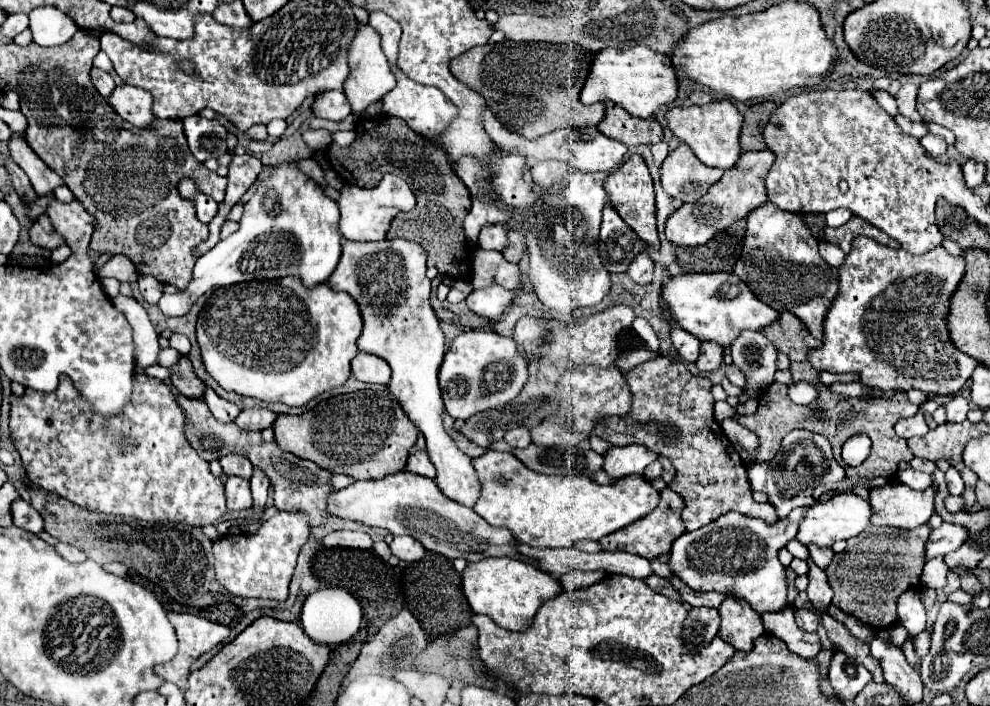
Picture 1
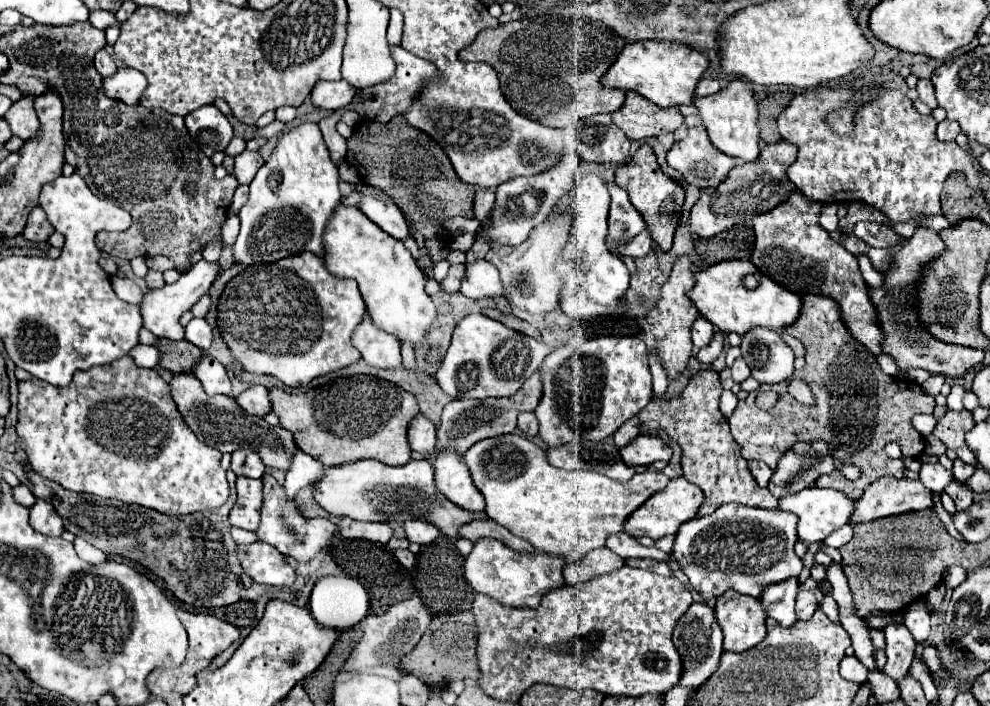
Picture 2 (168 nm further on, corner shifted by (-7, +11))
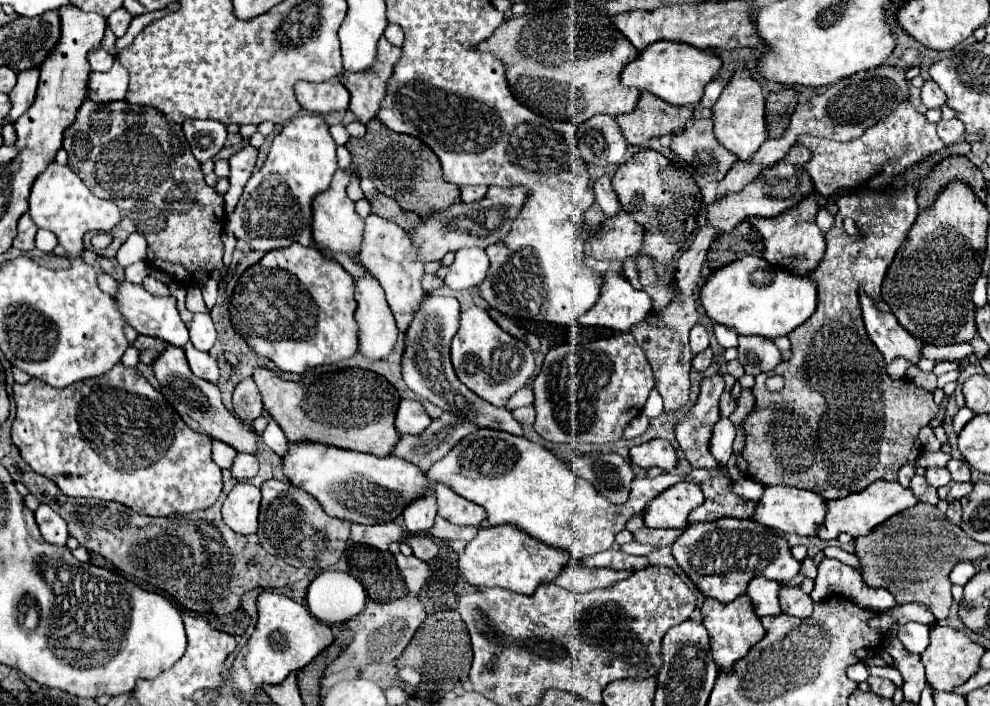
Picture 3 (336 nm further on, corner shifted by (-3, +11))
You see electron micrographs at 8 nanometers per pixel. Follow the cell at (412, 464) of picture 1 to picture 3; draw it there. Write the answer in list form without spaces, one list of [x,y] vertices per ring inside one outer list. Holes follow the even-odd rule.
[[[408,398],[400,400],[398,412],[396,412],[396,430],[400,434],[420,434],[422,430],[426,430],[430,422],[432,420],[420,402],[408,400]]]

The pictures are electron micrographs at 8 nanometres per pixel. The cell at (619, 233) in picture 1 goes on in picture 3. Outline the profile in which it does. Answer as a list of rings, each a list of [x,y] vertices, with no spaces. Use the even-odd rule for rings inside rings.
[[[604,174],[600,176],[596,182],[594,182],[594,192],[596,192],[596,204],[608,214],[608,216],[616,216],[622,206],[618,202],[618,196],[616,192],[612,190],[612,184],[610,184],[610,176]]]

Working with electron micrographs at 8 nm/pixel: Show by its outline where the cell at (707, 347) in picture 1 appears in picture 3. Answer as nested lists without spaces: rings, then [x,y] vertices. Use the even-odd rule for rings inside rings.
[[[708,348],[708,350],[700,352],[698,356],[694,356],[694,360],[692,360],[692,366],[694,366],[694,370],[698,370],[698,372],[704,372],[704,370],[710,366],[710,362],[712,362],[712,350]]]

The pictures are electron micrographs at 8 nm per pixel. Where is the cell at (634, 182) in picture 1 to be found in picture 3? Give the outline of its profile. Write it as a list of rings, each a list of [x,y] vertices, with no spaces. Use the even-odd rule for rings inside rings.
[[[640,150],[616,170],[612,176],[612,188],[616,190],[624,212],[644,228],[644,240],[634,258],[648,256],[660,264],[672,262],[694,232],[694,216],[702,208],[700,188],[688,172],[688,166],[684,168],[684,164],[668,160],[656,150]]]

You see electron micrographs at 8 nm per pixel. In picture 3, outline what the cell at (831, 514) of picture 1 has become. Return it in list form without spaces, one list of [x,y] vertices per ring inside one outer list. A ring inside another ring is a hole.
[[[770,486],[764,490],[762,498],[758,498],[758,508],[754,510],[754,520],[762,526],[768,526],[778,532],[800,534],[800,536],[814,536],[816,528],[822,524],[826,516],[826,500],[820,494],[802,488],[790,486]]]

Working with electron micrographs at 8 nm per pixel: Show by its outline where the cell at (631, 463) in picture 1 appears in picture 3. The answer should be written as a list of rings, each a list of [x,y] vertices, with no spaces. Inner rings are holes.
[[[650,440],[646,444],[630,448],[630,460],[640,468],[660,468],[662,472],[672,472],[678,464],[674,446],[668,440]]]

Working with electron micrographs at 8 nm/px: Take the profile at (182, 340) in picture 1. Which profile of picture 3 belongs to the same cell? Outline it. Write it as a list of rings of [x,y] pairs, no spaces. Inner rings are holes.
[[[194,314],[192,326],[190,326],[190,342],[194,348],[208,352],[214,346],[216,340],[216,330],[208,314]]]

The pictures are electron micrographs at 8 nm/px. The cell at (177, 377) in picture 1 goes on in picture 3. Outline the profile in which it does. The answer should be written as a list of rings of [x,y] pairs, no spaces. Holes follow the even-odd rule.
[[[138,336],[138,338],[132,342],[132,346],[140,352],[140,362],[144,362],[144,364],[152,364],[154,358],[156,358],[162,350],[166,350],[168,344],[162,342],[162,340],[158,340],[158,338]]]

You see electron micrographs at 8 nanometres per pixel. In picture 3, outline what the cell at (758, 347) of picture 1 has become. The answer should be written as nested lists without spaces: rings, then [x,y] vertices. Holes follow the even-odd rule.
[[[740,336],[738,338],[738,360],[742,362],[746,374],[760,374],[760,372],[772,372],[776,364],[782,360],[780,350],[774,346],[770,338],[764,336]]]

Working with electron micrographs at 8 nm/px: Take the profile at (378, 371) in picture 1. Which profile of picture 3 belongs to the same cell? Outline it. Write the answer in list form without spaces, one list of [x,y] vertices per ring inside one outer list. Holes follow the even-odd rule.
[[[366,270],[362,278],[354,280],[354,296],[356,296],[356,302],[358,302],[356,320],[358,320],[358,326],[360,326],[360,334],[358,334],[360,352],[372,360],[380,360],[380,358],[384,358],[392,352],[396,336],[398,336],[396,322],[394,322],[394,316],[392,316],[390,306],[386,302],[384,290],[382,290],[380,282]]]

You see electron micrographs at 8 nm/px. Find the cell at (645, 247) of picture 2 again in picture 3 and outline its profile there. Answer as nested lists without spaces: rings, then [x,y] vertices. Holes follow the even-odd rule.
[[[622,210],[614,218],[606,216],[602,220],[600,232],[590,236],[590,254],[596,260],[630,258],[640,250],[638,246],[642,246],[642,236],[642,226],[638,226],[638,222],[634,222],[634,218]]]

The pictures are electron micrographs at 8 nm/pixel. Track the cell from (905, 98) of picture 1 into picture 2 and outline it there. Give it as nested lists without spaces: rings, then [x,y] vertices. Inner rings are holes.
[[[918,80],[918,84],[916,84],[916,92],[918,92],[918,98],[926,104],[926,106],[930,106],[930,108],[938,108],[938,102],[936,102],[936,98],[934,98],[934,86],[932,86],[932,82],[930,80]]]

